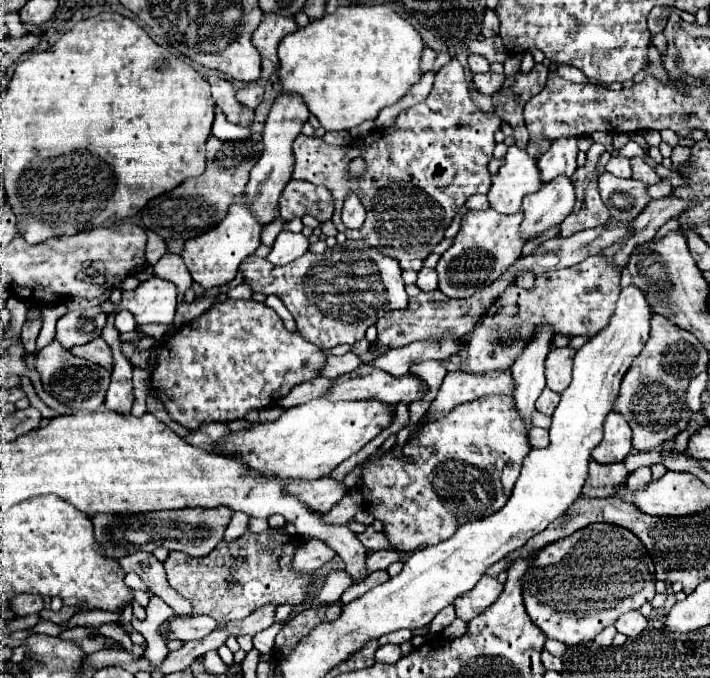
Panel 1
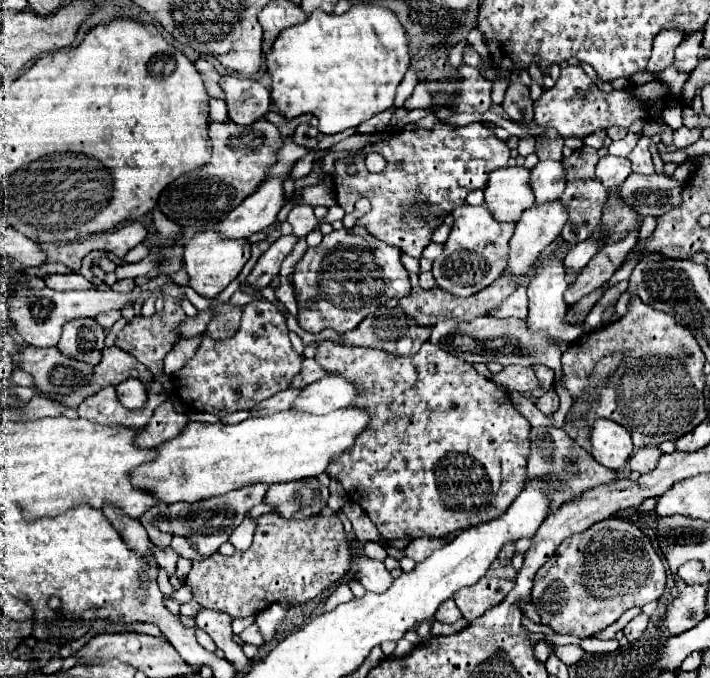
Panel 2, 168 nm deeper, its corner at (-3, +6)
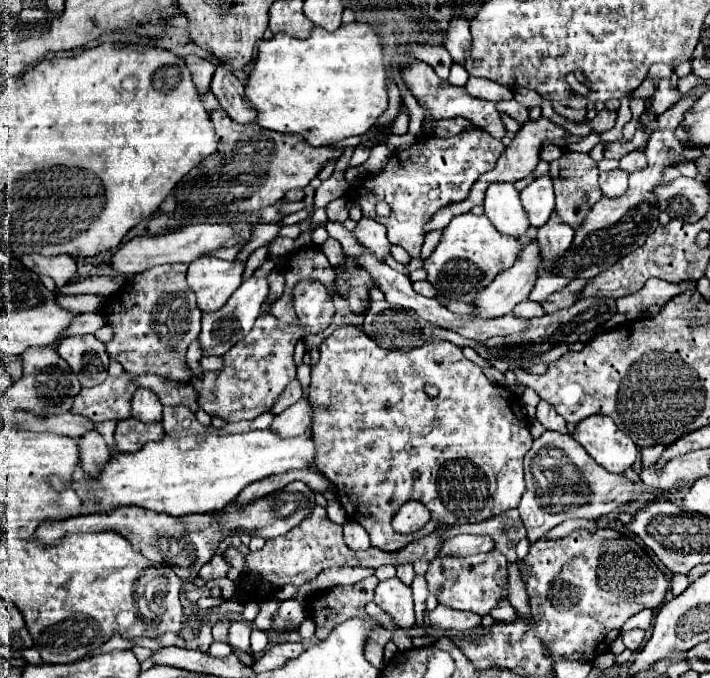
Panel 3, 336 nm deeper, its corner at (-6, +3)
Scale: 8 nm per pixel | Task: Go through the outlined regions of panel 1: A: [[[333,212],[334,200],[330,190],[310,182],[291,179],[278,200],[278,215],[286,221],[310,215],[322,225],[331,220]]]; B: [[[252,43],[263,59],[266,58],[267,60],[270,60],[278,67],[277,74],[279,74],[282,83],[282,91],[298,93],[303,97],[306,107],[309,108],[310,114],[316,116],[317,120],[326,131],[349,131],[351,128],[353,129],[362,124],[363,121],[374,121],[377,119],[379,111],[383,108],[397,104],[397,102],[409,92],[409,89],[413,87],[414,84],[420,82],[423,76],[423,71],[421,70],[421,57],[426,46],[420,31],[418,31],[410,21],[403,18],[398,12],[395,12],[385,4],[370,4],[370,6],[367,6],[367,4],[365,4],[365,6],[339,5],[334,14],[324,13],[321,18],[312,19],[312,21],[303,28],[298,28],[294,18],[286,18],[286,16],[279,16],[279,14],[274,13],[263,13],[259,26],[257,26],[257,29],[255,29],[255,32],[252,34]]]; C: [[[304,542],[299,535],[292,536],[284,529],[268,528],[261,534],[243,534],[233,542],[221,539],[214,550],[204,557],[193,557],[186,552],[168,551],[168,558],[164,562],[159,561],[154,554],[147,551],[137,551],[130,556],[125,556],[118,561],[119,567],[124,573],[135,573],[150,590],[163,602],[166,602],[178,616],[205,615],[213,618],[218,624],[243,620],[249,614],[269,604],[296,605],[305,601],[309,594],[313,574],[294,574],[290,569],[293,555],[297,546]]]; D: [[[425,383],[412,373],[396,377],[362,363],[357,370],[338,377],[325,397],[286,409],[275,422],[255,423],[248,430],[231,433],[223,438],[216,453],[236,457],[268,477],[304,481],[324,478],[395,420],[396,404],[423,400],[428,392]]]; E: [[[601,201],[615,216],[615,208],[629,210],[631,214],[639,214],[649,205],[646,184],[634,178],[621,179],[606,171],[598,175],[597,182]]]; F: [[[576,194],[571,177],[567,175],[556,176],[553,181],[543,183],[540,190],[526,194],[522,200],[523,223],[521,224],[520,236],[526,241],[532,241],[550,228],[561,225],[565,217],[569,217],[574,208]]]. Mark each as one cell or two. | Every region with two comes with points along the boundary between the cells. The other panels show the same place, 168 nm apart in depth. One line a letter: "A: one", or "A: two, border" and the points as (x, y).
A: one
B: two, border (298, 28), (286, 35), (277, 46), (279, 67)
C: two, border (162, 562), (167, 583), (191, 605), (191, 611), (186, 615)
D: two, border (325, 397), (330, 400), (374, 398), (394, 405)
E: one
F: one

